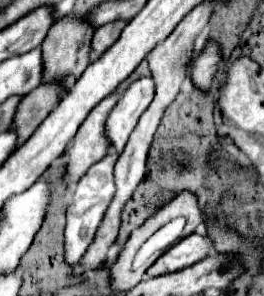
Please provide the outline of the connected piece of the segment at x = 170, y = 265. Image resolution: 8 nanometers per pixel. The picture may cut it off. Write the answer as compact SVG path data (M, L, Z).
M192 233L192 235L184 237L180 243L172 245L148 269L148 275L150 277L158 277L158 275L166 275L166 273L174 273L174 271L186 269L186 267L202 261L208 253L210 253L210 241L208 241L208 237L200 237L198 233Z

